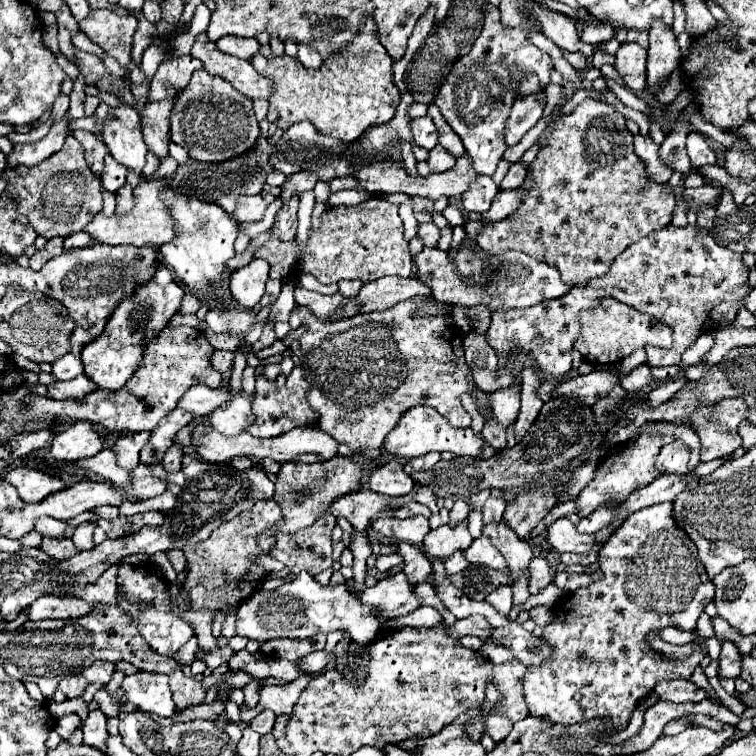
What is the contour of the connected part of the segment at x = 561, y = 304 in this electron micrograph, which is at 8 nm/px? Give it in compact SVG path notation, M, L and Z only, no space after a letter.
M665 226L665 228L645 236L643 240L627 246L627 250L623 250L613 260L611 270L603 278L595 278L587 286L575 286L571 292L563 294L563 298L543 300L543 302L523 308L523 310L495 310L495 312L491 312L491 326L485 336L487 336L489 346L497 352L499 360L517 350L521 354L529 354L535 360L537 368L545 374L545 378L557 378L571 370L571 350L573 350L573 342L581 330L579 316L587 310L595 310L595 306L599 306L599 302L603 302L603 298L615 298L627 306L641 310L641 312L653 314L657 320L661 320L673 328L675 344L669 352L661 350L661 348L645 350L649 366L673 366L673 364L679 364L683 350L691 342L695 342L695 338L699 334L713 330L713 326L721 318L727 318L731 322L735 320L735 314L741 308L741 302L739 302L741 296L745 296L751 290L747 286L747 276L749 276L749 270L743 266L741 254L719 246L705 230L697 232L695 226L685 226L685 228Z

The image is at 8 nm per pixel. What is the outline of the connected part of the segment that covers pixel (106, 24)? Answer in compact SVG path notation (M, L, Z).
M91 10L79 28L91 38L91 42L101 46L109 56L129 70L131 82L135 86L145 82L143 68L131 58L131 42L137 30L135 16L119 16L113 10Z

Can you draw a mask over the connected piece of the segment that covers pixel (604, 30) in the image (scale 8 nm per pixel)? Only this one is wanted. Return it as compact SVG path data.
M585 24L581 34L583 34L583 42L599 44L611 40L615 36L615 28L611 24Z

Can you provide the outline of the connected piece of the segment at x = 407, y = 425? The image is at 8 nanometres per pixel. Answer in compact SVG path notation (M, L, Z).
M413 406L411 410L407 410L399 426L395 426L383 442L387 452L395 456L405 456L405 458L423 456L429 452L451 452L455 456L483 458L483 444L485 444L483 438L475 434L471 428L455 428L449 422L445 422L445 418L437 410L427 406Z

